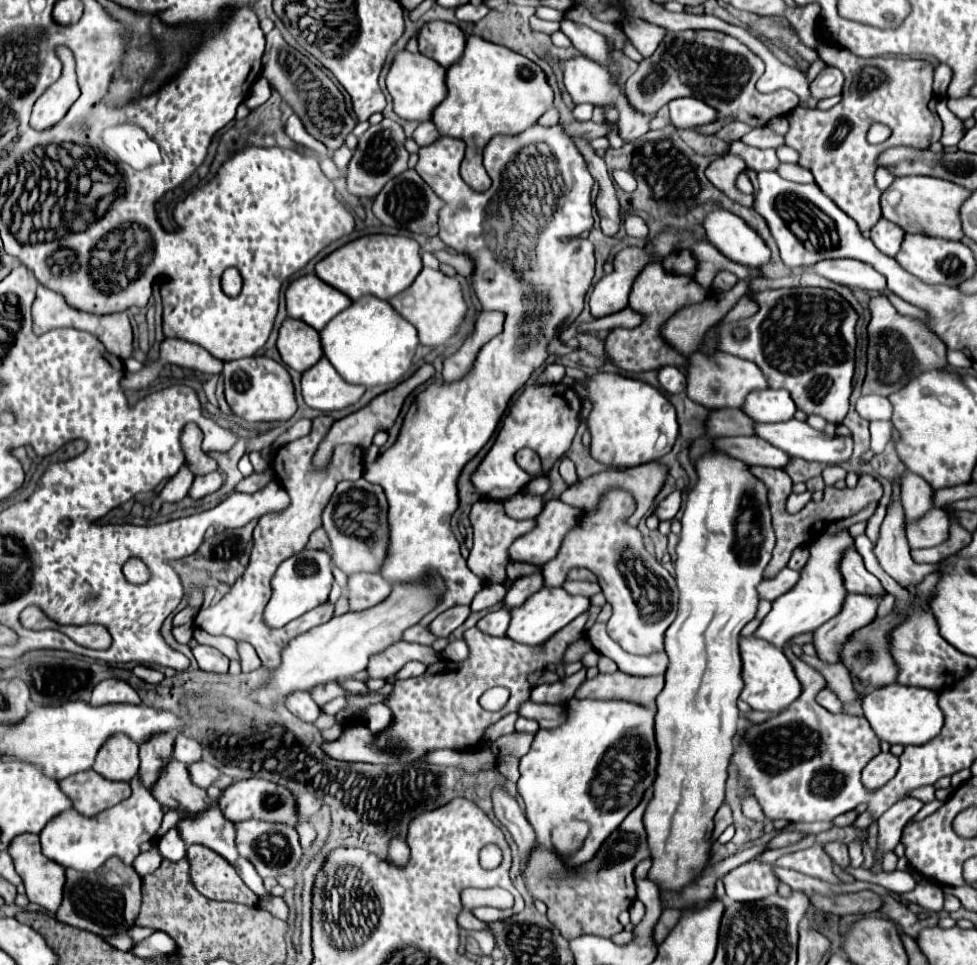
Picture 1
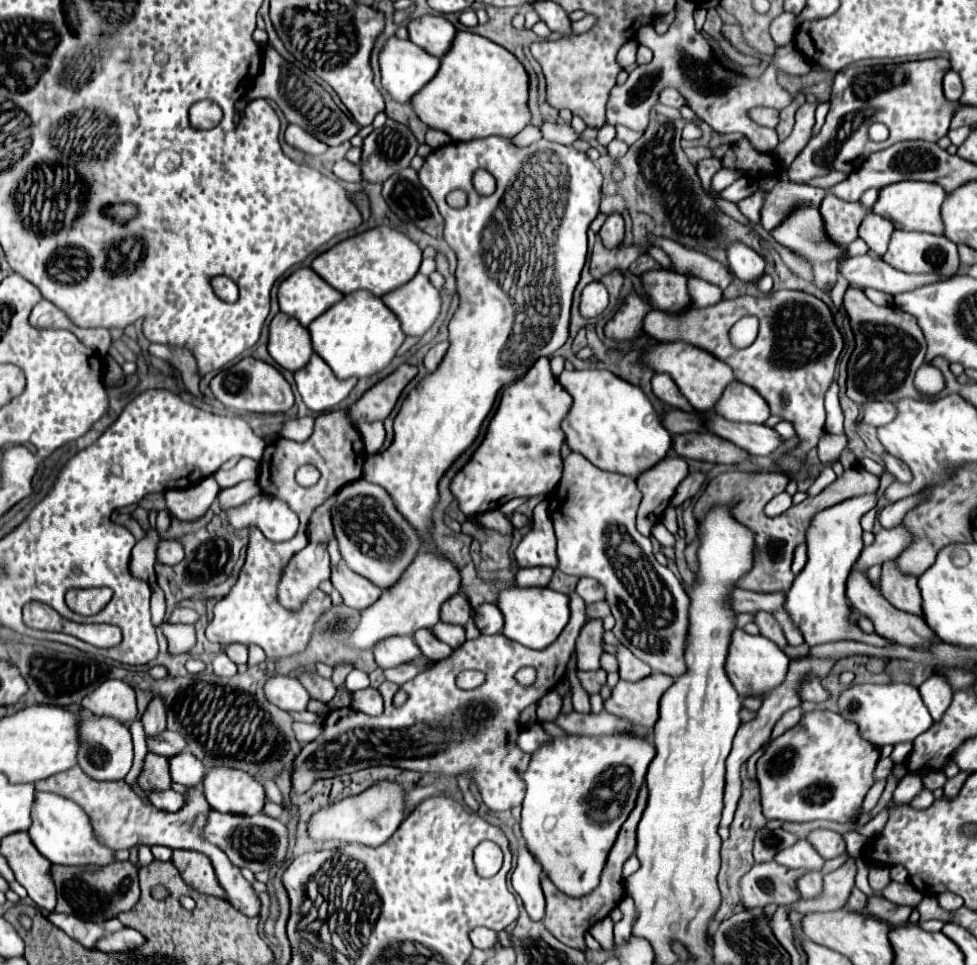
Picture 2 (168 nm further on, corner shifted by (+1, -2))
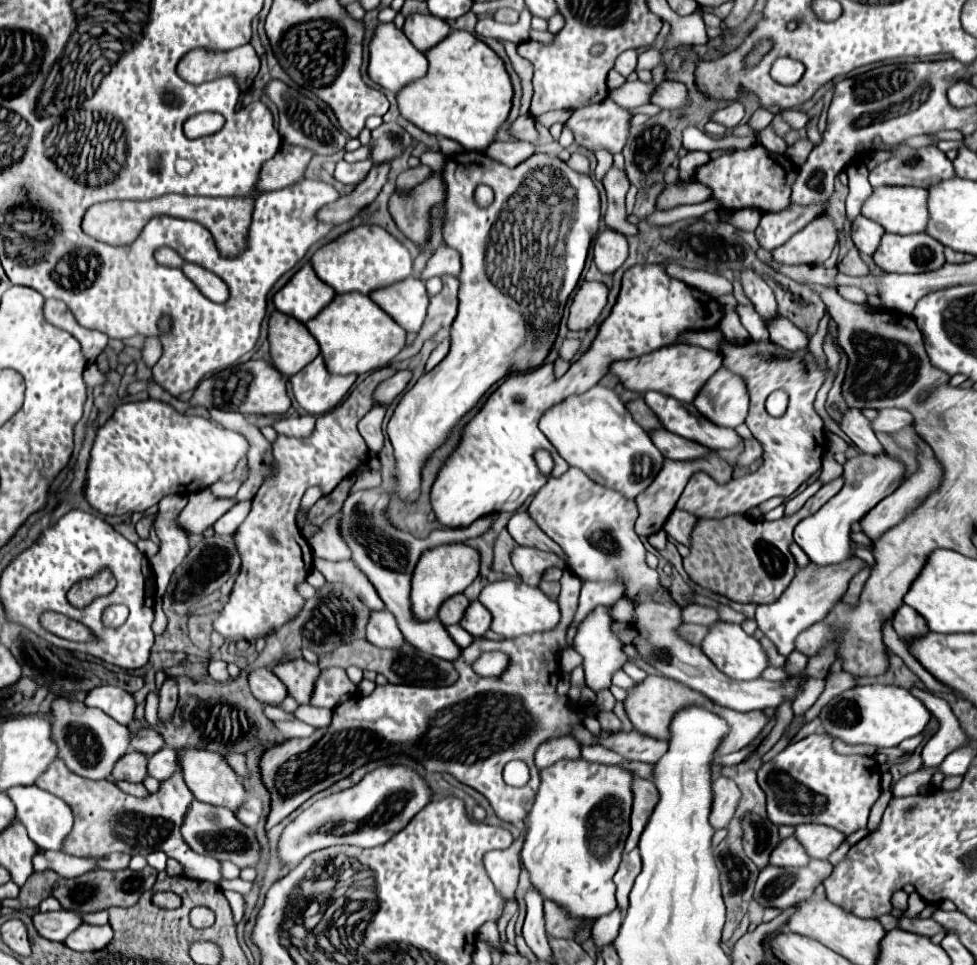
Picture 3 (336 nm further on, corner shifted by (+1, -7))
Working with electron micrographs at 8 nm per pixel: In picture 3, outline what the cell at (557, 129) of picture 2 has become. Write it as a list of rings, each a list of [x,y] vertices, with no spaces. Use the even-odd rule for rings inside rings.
[[[519,116],[511,126],[511,134],[517,140],[529,140],[529,142],[537,142],[539,140],[539,132],[537,132],[535,120],[531,116]]]

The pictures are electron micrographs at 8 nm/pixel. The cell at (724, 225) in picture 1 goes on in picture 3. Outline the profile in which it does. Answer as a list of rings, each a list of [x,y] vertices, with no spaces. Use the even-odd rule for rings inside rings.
[[[745,266],[741,270],[739,280],[741,280],[745,296],[753,302],[755,310],[763,316],[763,320],[773,318],[777,314],[777,302],[775,302],[775,296],[771,292],[771,288],[765,284],[765,280],[749,266]]]

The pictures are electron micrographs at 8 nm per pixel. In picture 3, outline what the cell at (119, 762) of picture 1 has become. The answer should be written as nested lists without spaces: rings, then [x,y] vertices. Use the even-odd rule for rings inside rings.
[[[65,698],[55,700],[53,718],[55,718],[53,740],[57,740],[59,758],[77,776],[83,776],[89,780],[107,780],[113,774],[113,764],[117,764],[117,760],[121,760],[121,756],[125,756],[131,750],[129,728],[123,724],[117,724],[101,710],[87,708],[83,702],[69,702]]]

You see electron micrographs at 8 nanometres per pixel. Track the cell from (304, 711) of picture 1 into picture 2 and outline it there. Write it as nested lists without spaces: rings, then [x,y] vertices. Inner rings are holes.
[[[287,675],[269,677],[263,685],[263,691],[273,705],[285,711],[305,711],[309,701],[309,693],[305,691],[305,687],[295,677]]]

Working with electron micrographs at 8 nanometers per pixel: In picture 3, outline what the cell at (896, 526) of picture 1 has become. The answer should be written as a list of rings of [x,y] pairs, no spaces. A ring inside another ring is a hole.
[[[907,604],[897,608],[893,616],[893,628],[901,638],[913,638],[913,636],[921,636],[929,632],[923,616],[917,610],[909,608]]]

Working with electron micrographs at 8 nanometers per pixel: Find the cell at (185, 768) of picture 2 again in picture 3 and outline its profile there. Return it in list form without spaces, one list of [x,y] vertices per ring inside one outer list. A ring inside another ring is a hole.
[[[163,748],[157,754],[149,758],[149,776],[157,780],[169,780],[175,772],[181,772],[179,752],[173,752],[173,748]]]

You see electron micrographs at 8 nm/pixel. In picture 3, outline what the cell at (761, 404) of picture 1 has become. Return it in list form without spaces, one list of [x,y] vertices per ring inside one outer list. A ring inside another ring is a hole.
[[[721,368],[697,394],[697,410],[717,426],[737,428],[749,414],[749,396],[741,376]]]

